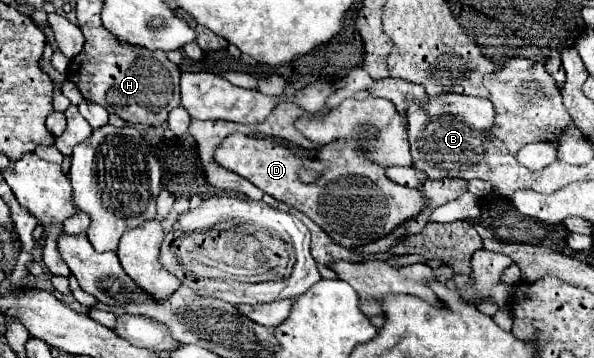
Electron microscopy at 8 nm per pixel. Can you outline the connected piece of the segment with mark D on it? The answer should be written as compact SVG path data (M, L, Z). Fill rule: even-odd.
M231 134L219 144L219 148L215 148L215 162L225 170L247 178L275 200L297 208L323 228L331 240L345 248L379 240L381 236L393 232L399 224L413 220L429 208L429 200L419 188L407 188L391 182L385 176L385 168L371 164L359 154L359 144L353 138L335 140L323 146L319 150L319 158L299 158L273 140ZM301 168L319 172L319 180L313 184L301 182Z

